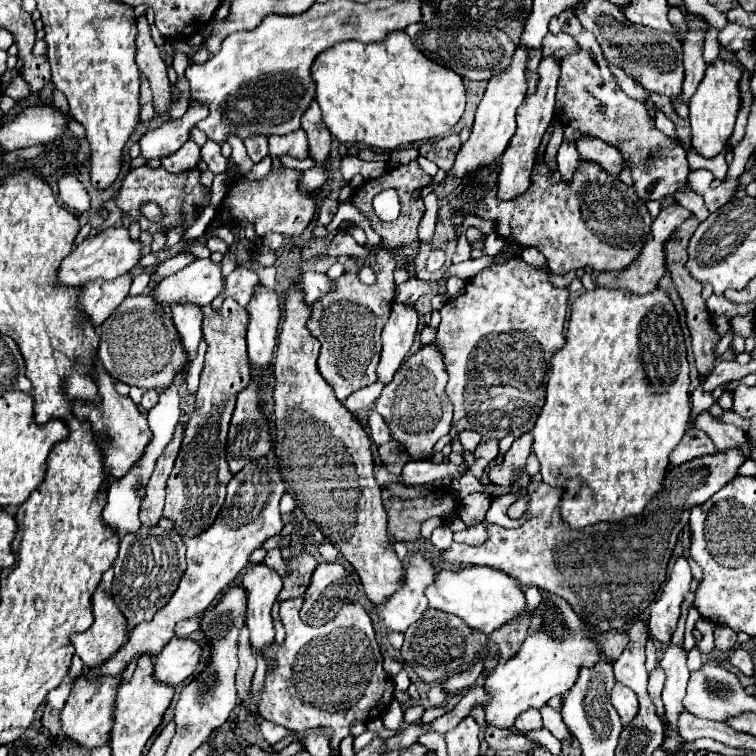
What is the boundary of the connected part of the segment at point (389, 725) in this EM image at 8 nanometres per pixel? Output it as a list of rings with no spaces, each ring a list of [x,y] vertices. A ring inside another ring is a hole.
[[[396,701],[391,702],[386,708],[385,715],[382,716],[383,725],[387,729],[397,730],[403,722],[403,709]]]

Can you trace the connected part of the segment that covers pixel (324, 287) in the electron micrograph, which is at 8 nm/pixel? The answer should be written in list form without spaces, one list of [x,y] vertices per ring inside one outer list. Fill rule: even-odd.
[[[308,270],[302,274],[302,284],[304,284],[304,294],[308,304],[318,302],[322,296],[332,292],[332,286],[334,286],[334,282],[326,274],[320,274],[314,270]]]

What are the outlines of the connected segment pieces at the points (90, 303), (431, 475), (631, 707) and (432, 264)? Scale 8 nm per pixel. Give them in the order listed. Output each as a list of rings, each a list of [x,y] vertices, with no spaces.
[[[120,276],[110,282],[94,280],[90,284],[84,284],[78,294],[78,310],[92,322],[94,328],[98,328],[128,296],[132,278]]]
[[[406,462],[400,472],[400,484],[416,486],[416,484],[430,484],[442,478],[460,478],[468,466],[454,466],[454,464],[432,464],[424,462]]]
[[[618,684],[612,688],[612,694],[610,694],[610,700],[614,704],[614,708],[618,710],[620,718],[622,718],[622,724],[626,726],[638,712],[638,700],[636,700],[636,692],[630,690],[628,686],[624,684]]]
[[[432,250],[430,258],[428,258],[428,262],[426,262],[426,268],[428,268],[430,272],[436,272],[436,270],[440,270],[442,266],[444,266],[444,252],[442,252],[442,250]]]

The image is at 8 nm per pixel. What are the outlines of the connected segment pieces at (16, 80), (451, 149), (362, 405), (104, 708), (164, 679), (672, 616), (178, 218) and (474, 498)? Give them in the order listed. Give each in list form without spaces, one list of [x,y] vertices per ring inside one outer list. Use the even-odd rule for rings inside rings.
[[[16,72],[16,76],[12,78],[12,82],[10,82],[10,86],[6,88],[6,92],[4,92],[4,94],[6,94],[6,96],[10,96],[10,98],[14,98],[14,100],[28,98],[30,88],[28,88],[26,80],[22,78],[22,72]]]
[[[456,132],[444,136],[440,140],[432,140],[432,142],[426,142],[426,144],[420,146],[420,154],[426,156],[428,160],[436,162],[446,172],[452,168],[458,150],[460,150],[460,136]]]
[[[374,382],[374,384],[370,384],[370,386],[366,386],[366,388],[350,394],[350,398],[344,402],[344,408],[346,408],[352,416],[358,416],[358,414],[364,412],[366,408],[370,408],[370,404],[380,396],[382,388],[384,388],[382,384]]]
[[[110,678],[110,680],[102,680],[98,688],[94,688],[94,684],[78,684],[78,688],[74,688],[74,692],[68,696],[66,706],[60,714],[62,732],[66,734],[66,738],[70,738],[74,744],[78,744],[88,752],[108,744],[110,712],[112,712],[112,700],[116,696],[116,684],[118,684],[118,678]]]
[[[172,638],[166,648],[154,658],[154,680],[168,686],[178,686],[186,680],[200,660],[200,646],[190,638]]]
[[[676,558],[672,574],[662,590],[662,596],[656,600],[656,604],[650,610],[650,630],[652,638],[670,644],[672,632],[676,628],[676,622],[680,618],[680,604],[684,600],[684,594],[690,590],[692,584],[692,572],[686,558]]]
[[[140,166],[140,168],[130,170],[130,174],[122,180],[122,188],[120,188],[118,196],[114,198],[114,202],[126,216],[130,216],[130,220],[136,220],[140,224],[142,232],[148,232],[150,236],[154,236],[156,232],[168,234],[174,228],[188,230],[200,218],[202,210],[206,206],[210,206],[210,190],[206,186],[202,186],[200,172],[196,168],[180,172],[180,174],[172,174],[164,168],[152,170],[148,166]],[[142,202],[156,202],[162,208],[164,216],[158,222],[146,220],[138,210],[138,206]]]
[[[488,492],[468,494],[468,496],[462,500],[460,518],[464,520],[464,524],[466,524],[468,528],[470,528],[470,526],[476,526],[476,524],[482,524],[488,508],[490,508],[490,496],[488,496]]]

